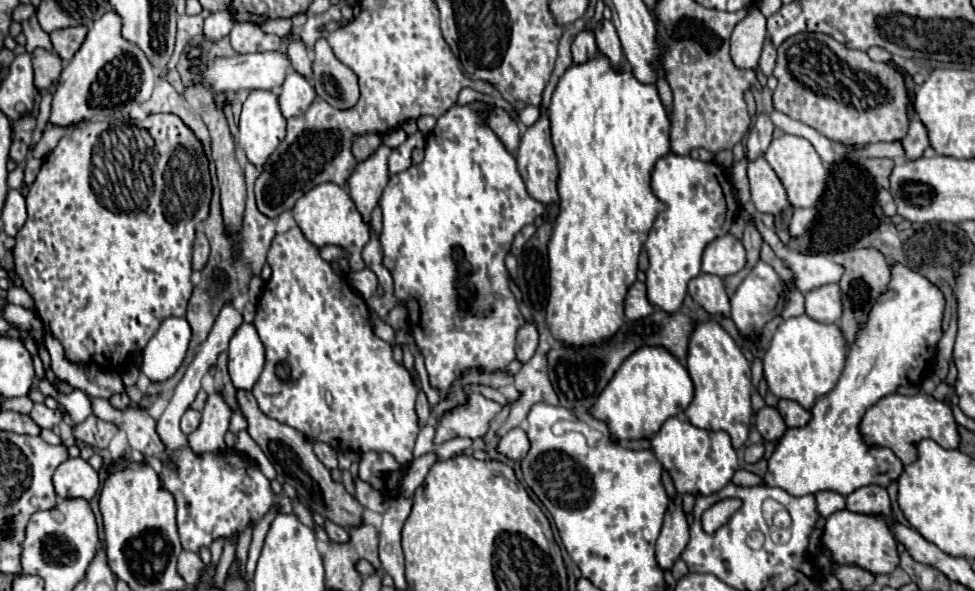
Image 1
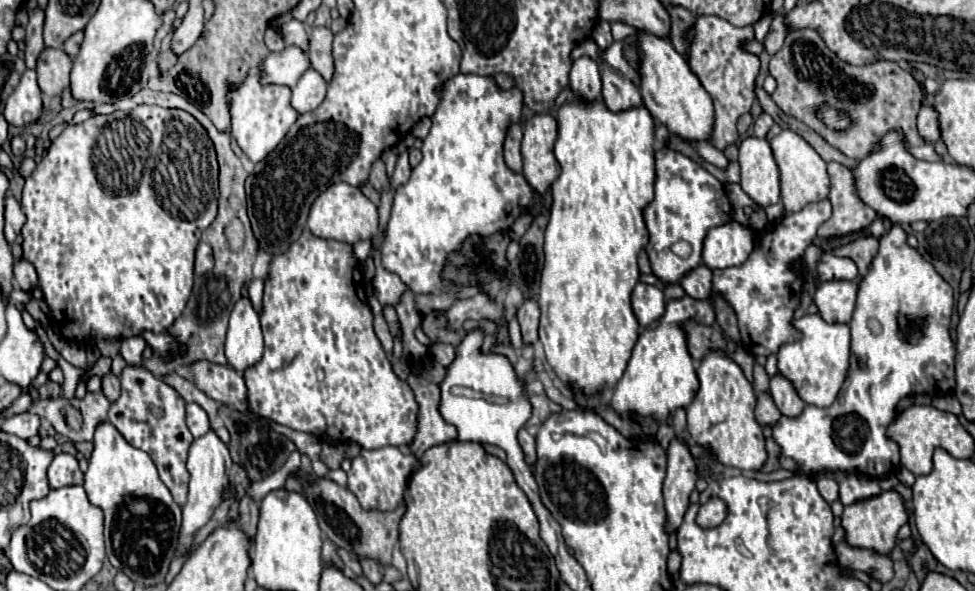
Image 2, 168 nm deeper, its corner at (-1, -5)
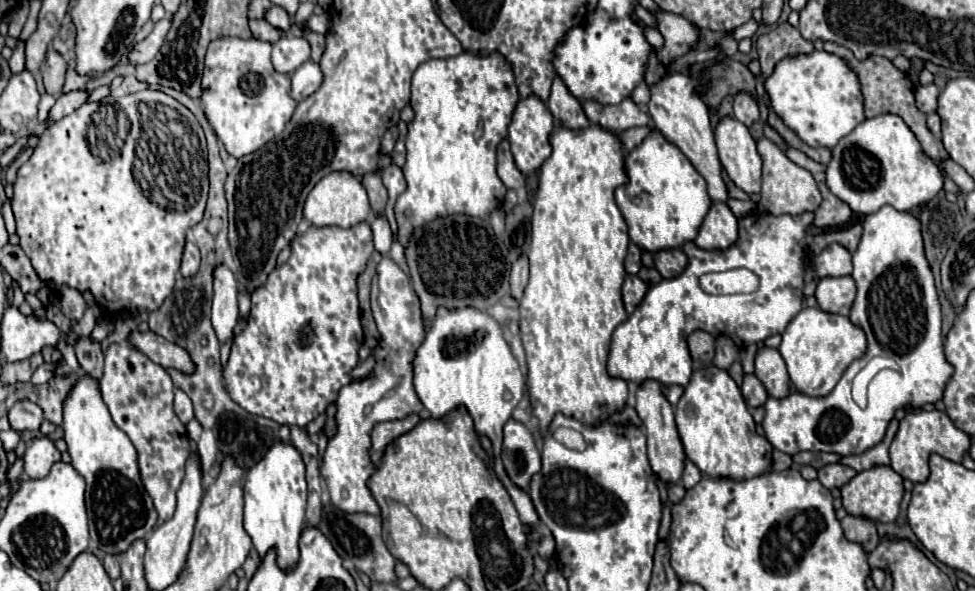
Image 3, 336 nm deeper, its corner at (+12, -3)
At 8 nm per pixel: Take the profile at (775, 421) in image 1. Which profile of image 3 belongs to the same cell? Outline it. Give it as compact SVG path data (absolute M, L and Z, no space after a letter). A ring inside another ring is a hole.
M745 375L743 385L741 385L741 393L743 393L743 399L745 399L747 407L751 407L751 409L761 407L767 401L767 391L755 375Z

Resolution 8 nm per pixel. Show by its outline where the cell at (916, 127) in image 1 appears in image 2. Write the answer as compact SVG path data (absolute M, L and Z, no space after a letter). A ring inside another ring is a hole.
M924 103L918 113L918 131L928 143L936 143L940 139L938 129L938 113L934 113L934 105Z

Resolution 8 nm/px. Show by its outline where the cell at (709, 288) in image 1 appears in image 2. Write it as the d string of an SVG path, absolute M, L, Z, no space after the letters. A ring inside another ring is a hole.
M700 263L696 269L680 279L680 285L690 297L706 299L712 293L712 271L704 263Z

